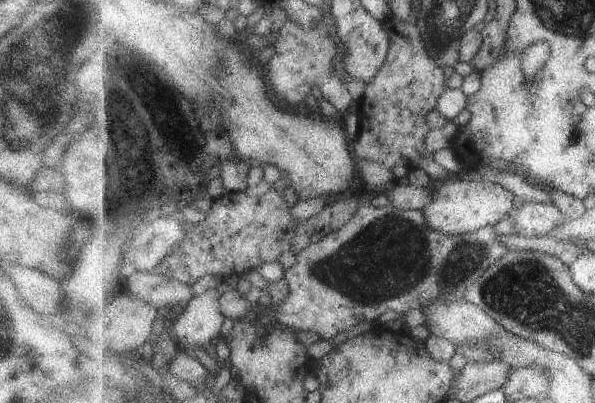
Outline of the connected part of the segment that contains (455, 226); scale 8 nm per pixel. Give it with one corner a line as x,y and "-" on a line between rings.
450,176
436,189
434,201
423,209
423,212
432,229
445,234
460,235
476,232
480,228
502,221
516,206
515,201
516,196
497,183
475,181
471,177
457,180

